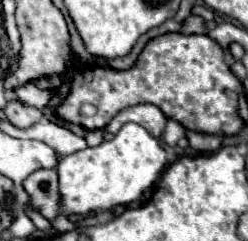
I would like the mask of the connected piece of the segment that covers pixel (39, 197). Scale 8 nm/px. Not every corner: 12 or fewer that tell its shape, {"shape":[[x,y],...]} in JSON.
{"shape":[[39,169],[23,181],[29,207],[43,217],[61,213],[55,169]]}

